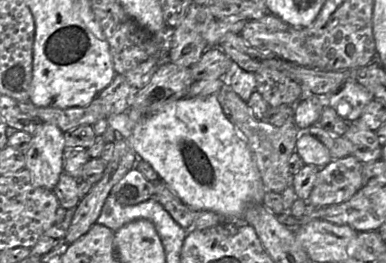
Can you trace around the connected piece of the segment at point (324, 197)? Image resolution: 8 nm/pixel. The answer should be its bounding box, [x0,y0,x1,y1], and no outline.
[308,155,363,207]

